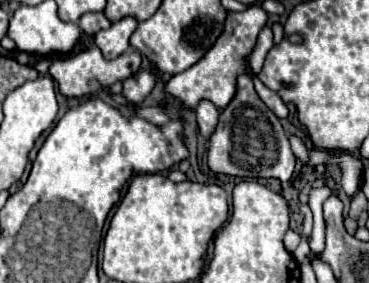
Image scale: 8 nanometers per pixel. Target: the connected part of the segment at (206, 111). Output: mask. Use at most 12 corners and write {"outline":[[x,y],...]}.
{"outline":[[201,100],[195,108],[199,132],[209,138],[219,120],[219,108]]}

